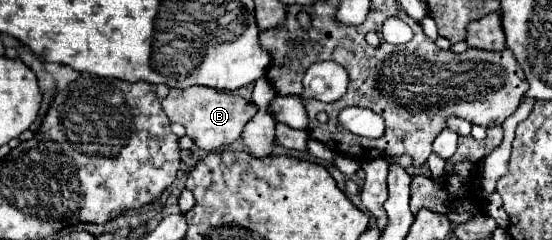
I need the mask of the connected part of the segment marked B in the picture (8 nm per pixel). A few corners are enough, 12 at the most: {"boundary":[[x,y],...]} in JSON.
{"boundary":[[210,87],[170,89],[172,123],[204,149],[240,139],[256,105]]}

